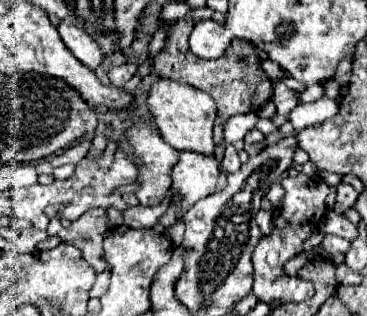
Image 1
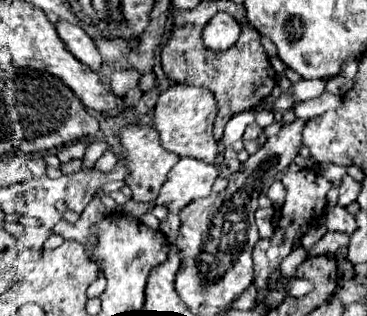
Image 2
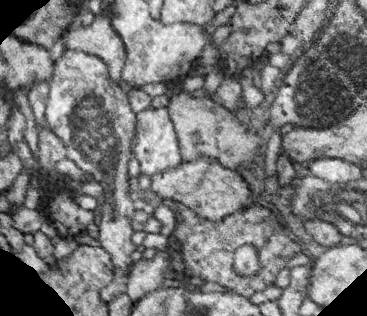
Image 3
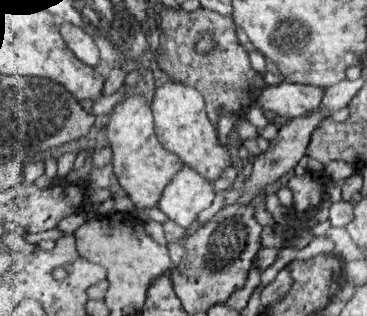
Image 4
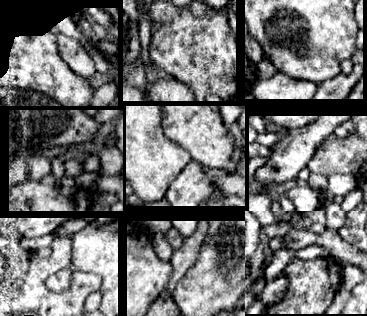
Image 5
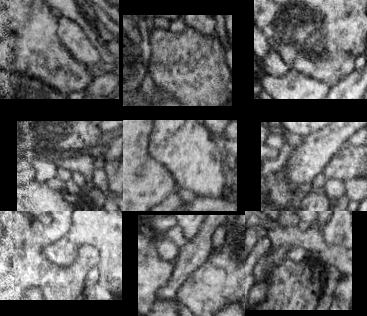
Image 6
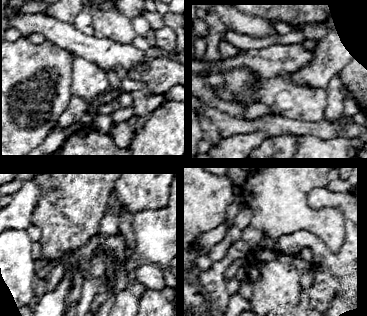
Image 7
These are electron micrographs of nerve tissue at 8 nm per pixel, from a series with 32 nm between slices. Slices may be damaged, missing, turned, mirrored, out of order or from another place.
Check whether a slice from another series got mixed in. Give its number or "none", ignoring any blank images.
none

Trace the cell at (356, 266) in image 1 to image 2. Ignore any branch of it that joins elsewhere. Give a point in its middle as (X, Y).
(361, 250)

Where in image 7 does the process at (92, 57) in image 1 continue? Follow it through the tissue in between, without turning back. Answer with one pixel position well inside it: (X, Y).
(123, 312)

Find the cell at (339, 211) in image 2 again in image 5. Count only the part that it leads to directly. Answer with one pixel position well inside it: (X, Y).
(336, 212)

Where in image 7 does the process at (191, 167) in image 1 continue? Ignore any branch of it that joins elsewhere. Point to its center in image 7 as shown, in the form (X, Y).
(233, 151)

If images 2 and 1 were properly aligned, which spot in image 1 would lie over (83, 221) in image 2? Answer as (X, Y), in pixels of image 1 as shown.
(79, 226)

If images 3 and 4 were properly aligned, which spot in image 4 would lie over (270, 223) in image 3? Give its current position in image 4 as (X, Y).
(164, 51)

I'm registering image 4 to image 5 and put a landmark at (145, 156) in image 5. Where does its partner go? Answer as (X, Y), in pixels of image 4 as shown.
(137, 160)

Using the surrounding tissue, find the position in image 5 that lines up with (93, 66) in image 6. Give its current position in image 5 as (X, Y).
(89, 78)

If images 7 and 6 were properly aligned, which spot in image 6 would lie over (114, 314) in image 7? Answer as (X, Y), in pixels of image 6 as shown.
(79, 36)

